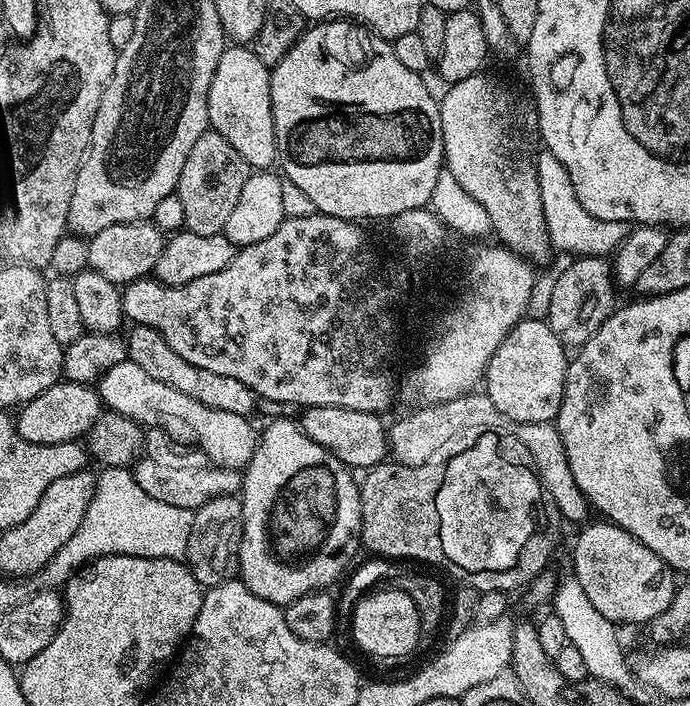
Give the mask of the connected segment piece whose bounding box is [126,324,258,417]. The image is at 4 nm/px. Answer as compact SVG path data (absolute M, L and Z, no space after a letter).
M138 324L131 330L133 332L127 333L126 336L128 359L133 360L138 366L142 366L142 370L146 370L146 374L150 378L156 378L158 382L164 382L166 386L172 386L174 390L180 390L182 394L186 394L186 398L202 402L202 406L210 406L214 410L224 410L226 414L238 414L247 417L253 415L252 411L255 410L256 404L258 405L258 397L250 386L238 382L238 378L226 378L226 374L214 374L214 370L202 370L202 366L194 366L194 362L186 362L186 358L182 354L174 354L174 350L170 350L166 338L162 338L162 334L150 326Z

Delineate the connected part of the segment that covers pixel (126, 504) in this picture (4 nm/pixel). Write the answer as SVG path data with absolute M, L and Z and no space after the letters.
M104 468L96 477L96 493L92 501L86 506L86 514L82 518L78 530L74 530L74 534L70 534L70 542L66 542L66 546L62 546L62 550L58 550L58 554L54 554L54 558L50 558L50 562L46 567L36 573L34 577L34 583L36 583L35 587L37 589L59 589L61 586L67 584L69 578L71 578L77 570L84 567L85 564L91 564L93 560L97 560L103 556L141 556L142 558L166 558L167 560L183 561L186 557L186 546L190 542L192 514L193 509L191 508L166 506L166 502L158 502L158 498L150 498L150 494L146 494L146 490L142 490L142 486L138 486L135 475L133 475L128 468Z

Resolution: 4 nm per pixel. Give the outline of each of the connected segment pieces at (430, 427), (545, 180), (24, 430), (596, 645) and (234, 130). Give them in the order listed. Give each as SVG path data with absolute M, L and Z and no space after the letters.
M473 390L450 402L428 404L419 407L418 410L402 417L401 420L394 421L387 429L388 451L391 459L395 463L405 464L411 468L433 463L437 459L436 451L446 447L455 436L460 436L463 432L481 433L500 430L506 424L498 406L490 402L487 392L483 390Z
M547 150L535 157L536 173L538 174L538 194L542 194L542 214L546 214L546 230L552 240L553 249L559 252L573 252L573 257L603 256L611 257L619 248L630 231L629 225L623 220L599 220L594 218L578 202L578 194L574 194L574 182L570 182L570 174L558 158Z
M72 380L50 386L50 390L42 390L38 398L19 409L18 431L26 442L35 444L71 444L87 437L102 411L99 391L87 384L75 384Z
M575 578L560 580L556 585L554 593L554 615L562 622L563 629L566 630L566 638L572 648L576 647L576 652L580 655L580 660L584 663L584 668L589 677L600 680L604 684L610 684L613 688L628 690L634 684L634 673L625 660L624 652L620 649L620 644L612 640L614 625L612 621L602 618L598 614L598 609L590 603L590 598L586 598L586 590Z
M228 46L218 58L218 70L214 70L214 78L210 82L208 95L208 123L211 131L222 134L242 158L246 158L249 169L268 170L277 163L276 131L274 130L274 114L272 113L272 99L270 98L270 82L272 73L265 64L258 59L248 46Z

